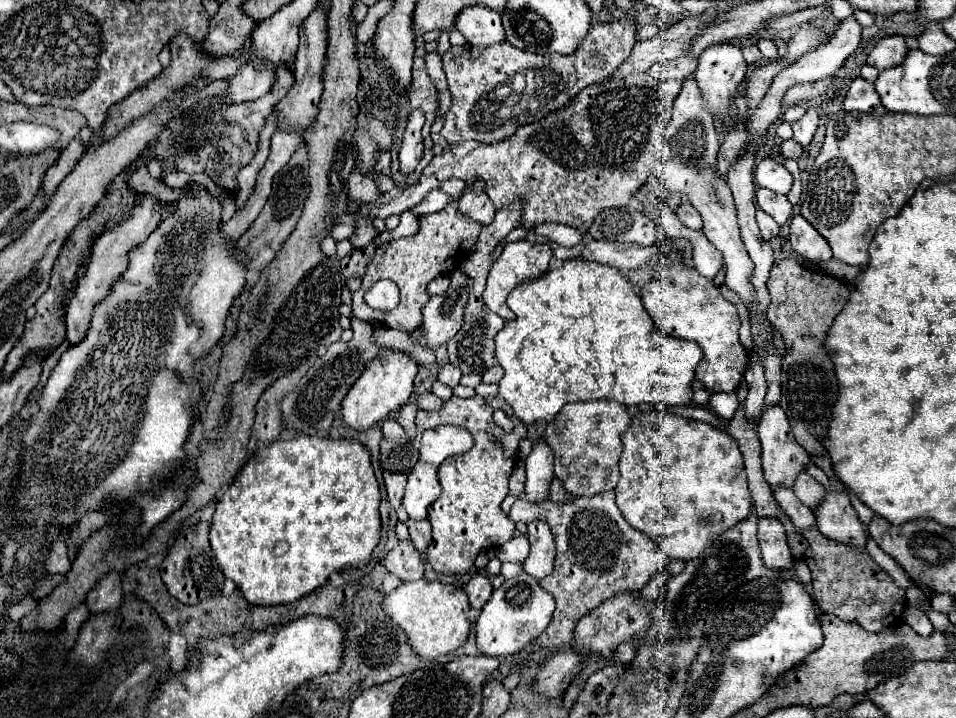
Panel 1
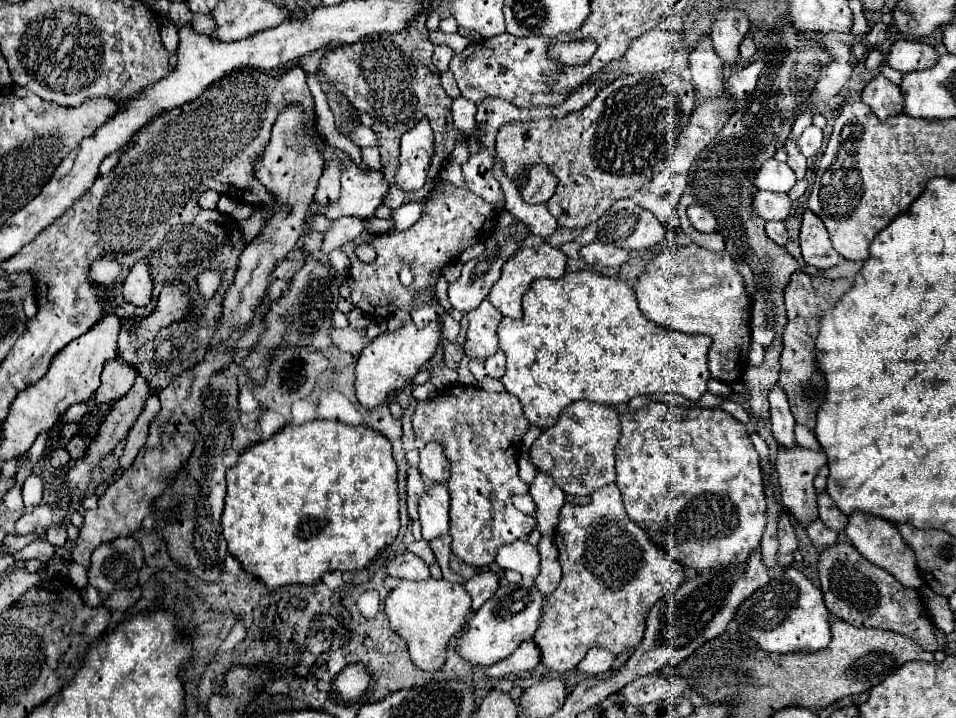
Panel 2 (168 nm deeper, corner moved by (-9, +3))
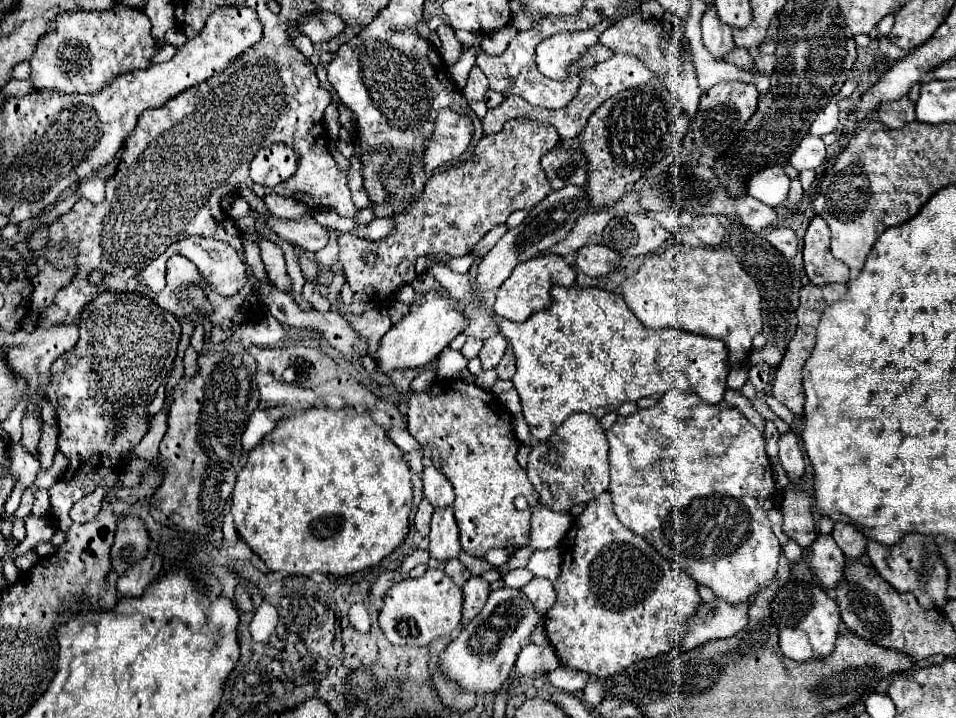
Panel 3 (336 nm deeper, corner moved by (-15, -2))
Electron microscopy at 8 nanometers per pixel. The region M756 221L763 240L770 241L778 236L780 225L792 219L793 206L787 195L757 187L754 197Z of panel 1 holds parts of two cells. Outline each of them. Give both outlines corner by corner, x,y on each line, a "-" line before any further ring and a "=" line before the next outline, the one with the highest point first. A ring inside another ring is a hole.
757,187
754,203
758,209
766,212
779,225
784,225
792,219
793,206
787,199
787,195
=
758,208
756,209
756,221
763,240
770,241
773,237
778,236
780,225
771,216
767,215
766,212

